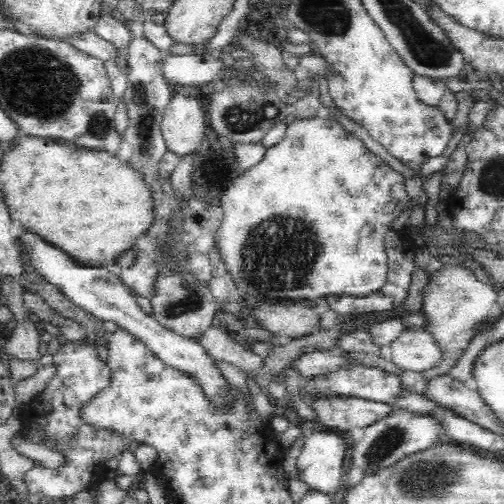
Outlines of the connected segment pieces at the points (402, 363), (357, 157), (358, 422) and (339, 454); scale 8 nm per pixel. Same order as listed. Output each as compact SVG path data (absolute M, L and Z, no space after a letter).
M406 329L388 344L385 355L404 371L435 375L441 354L429 334Z
M323 114L321 116L318 116L316 118L312 118L312 120L298 120L290 123L287 126L286 134L281 142L279 142L276 145L271 146L266 150L266 156L264 156L264 160L260 162L260 164L257 164L255 168L249 169L244 174L241 174L237 180L234 180L230 182L228 185L228 188L226 188L224 192L224 196L222 196L220 206L222 207L222 211L224 211L224 218L222 218L222 222L215 228L214 234L212 234L212 238L214 238L214 251L216 251L217 259L224 265L225 271L229 274L230 277L232 277L232 280L234 281L235 287L243 294L252 294L252 296L258 296L258 298L262 298L264 302L288 302L288 300L291 300L293 303L297 303L298 300L304 299L304 300L316 300L318 297L324 295L365 295L369 292L375 291L377 288L380 288L385 281L385 278L387 277L387 251L385 248L385 237L387 234L387 231L390 229L390 225L392 224L392 221L394 219L398 218L398 216L401 214L403 210L406 208L410 209L413 200L410 200L405 192L405 182L402 175L395 172L386 164L386 162L378 157L377 155L374 155L371 151L367 150L365 145L360 141L360 139L357 139L357 137L353 134L348 132L346 129L341 127L339 123L336 122L336 120L330 118L329 116Z
M336 398L316 402L314 410L324 424L336 426L340 430L366 428L384 417L388 418L395 411L389 404L361 398Z
M322 432L306 434L306 440L300 454L298 454L298 460L296 460L296 470L298 471L299 480L308 484L310 491L332 497L336 492L344 492L346 484L340 480L344 454L346 454L344 445L345 442L340 436L330 434L330 432L326 432L326 434L322 434Z

